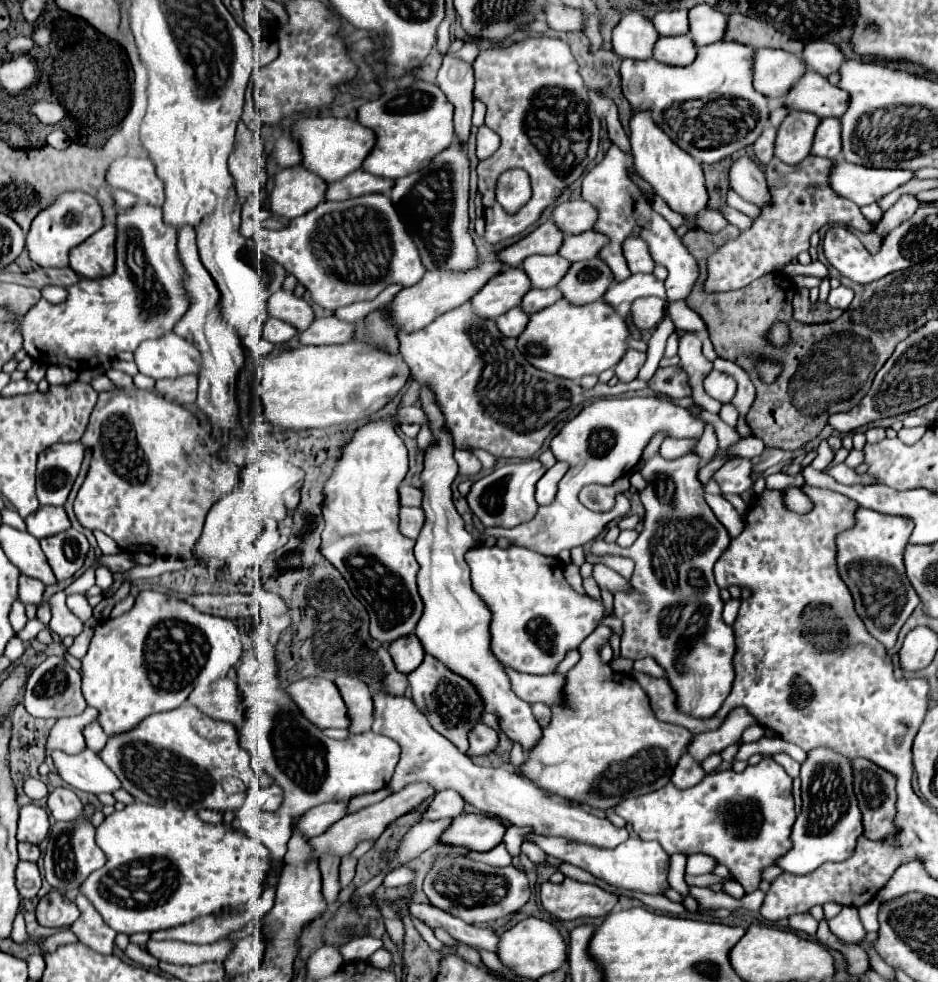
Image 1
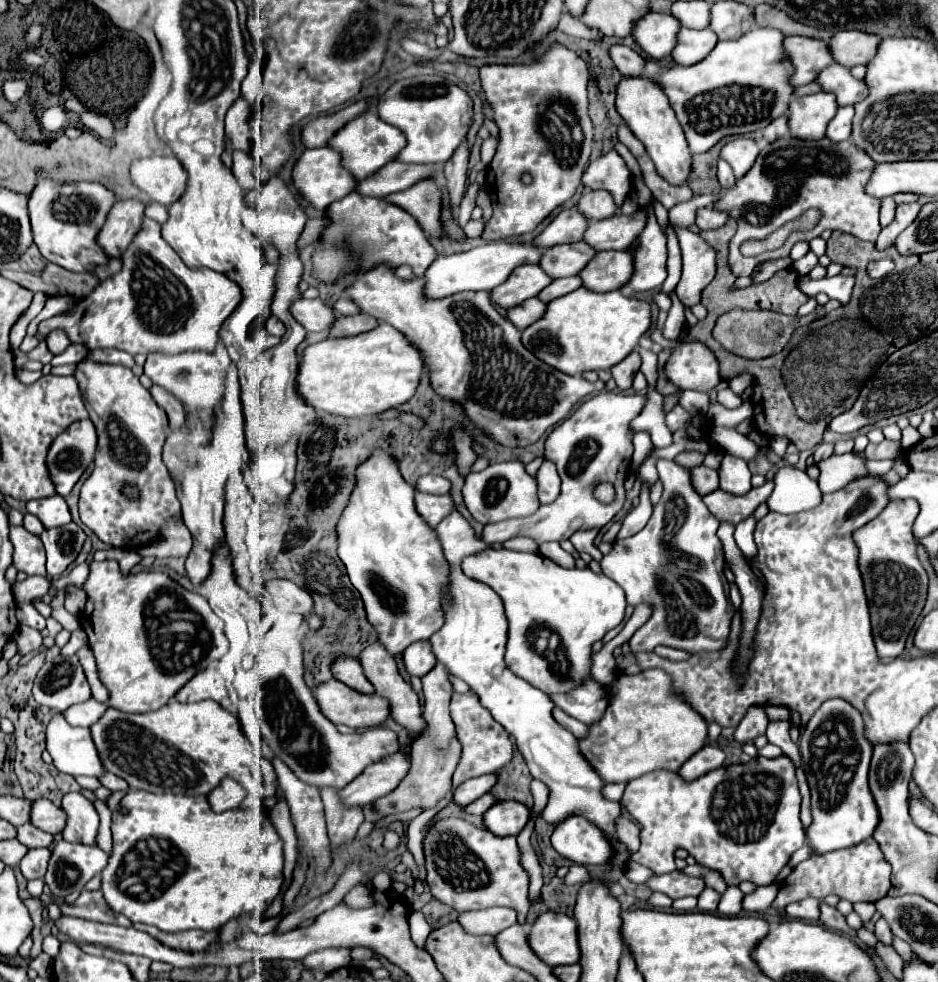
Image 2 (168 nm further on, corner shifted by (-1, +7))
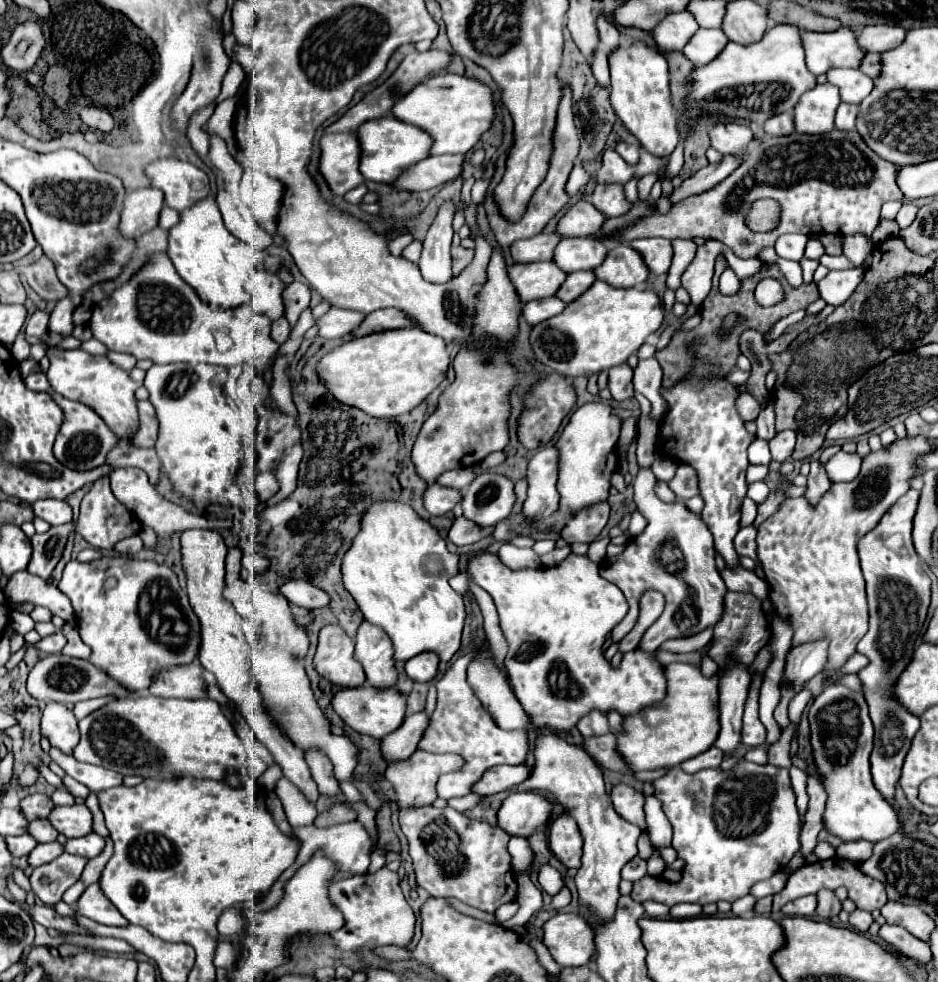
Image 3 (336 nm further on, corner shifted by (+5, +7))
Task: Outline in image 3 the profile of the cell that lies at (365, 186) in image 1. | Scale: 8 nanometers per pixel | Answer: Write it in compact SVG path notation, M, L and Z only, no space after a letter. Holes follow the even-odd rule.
M443 154L443 156L429 156L421 164L411 166L401 180L395 182L401 190L431 190L455 180L463 172L465 154Z

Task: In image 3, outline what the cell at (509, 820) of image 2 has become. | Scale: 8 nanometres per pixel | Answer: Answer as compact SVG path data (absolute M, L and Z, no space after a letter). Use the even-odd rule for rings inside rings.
M537 792L509 794L497 812L499 826L509 836L529 838L537 830L545 828L553 814L553 804Z

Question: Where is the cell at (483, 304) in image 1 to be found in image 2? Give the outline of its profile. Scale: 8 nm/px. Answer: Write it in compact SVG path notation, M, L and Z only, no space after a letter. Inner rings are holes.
M523 264L515 268L515 272L511 272L511 276L489 294L497 306L513 308L523 300L537 296L549 282L551 278L537 264Z

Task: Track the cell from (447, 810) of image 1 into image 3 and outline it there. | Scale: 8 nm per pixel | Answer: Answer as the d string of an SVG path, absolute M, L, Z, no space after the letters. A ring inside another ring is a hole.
M519 764L519 766L497 766L491 768L489 772L485 772L485 776L473 786L475 794L481 796L491 796L497 792L505 792L521 782L525 782L529 778L533 766L527 764Z

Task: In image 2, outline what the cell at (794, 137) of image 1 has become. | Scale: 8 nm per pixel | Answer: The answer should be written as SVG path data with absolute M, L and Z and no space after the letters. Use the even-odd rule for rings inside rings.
M817 92L811 96L793 98L789 104L789 130L797 140L819 140L825 136L829 120L837 112L833 94Z

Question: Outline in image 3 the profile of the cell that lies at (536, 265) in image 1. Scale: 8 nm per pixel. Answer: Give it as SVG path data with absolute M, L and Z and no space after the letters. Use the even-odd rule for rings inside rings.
M563 238L555 248L555 262L567 274L595 270L607 256L607 246L591 238Z

